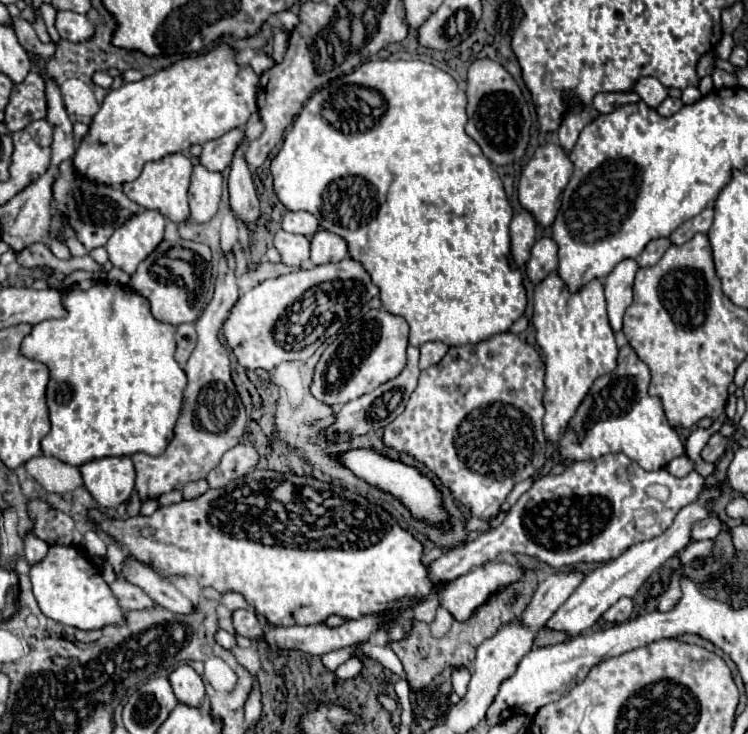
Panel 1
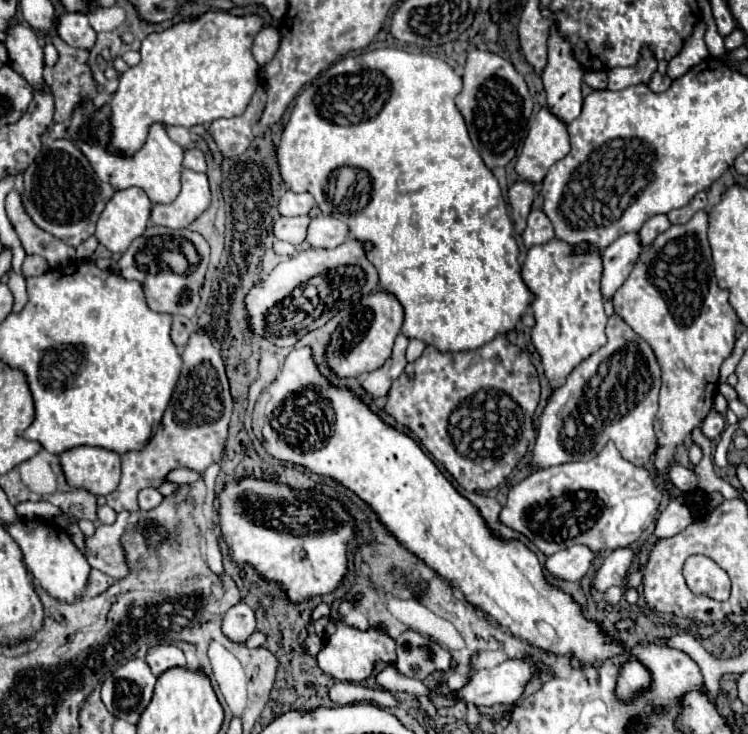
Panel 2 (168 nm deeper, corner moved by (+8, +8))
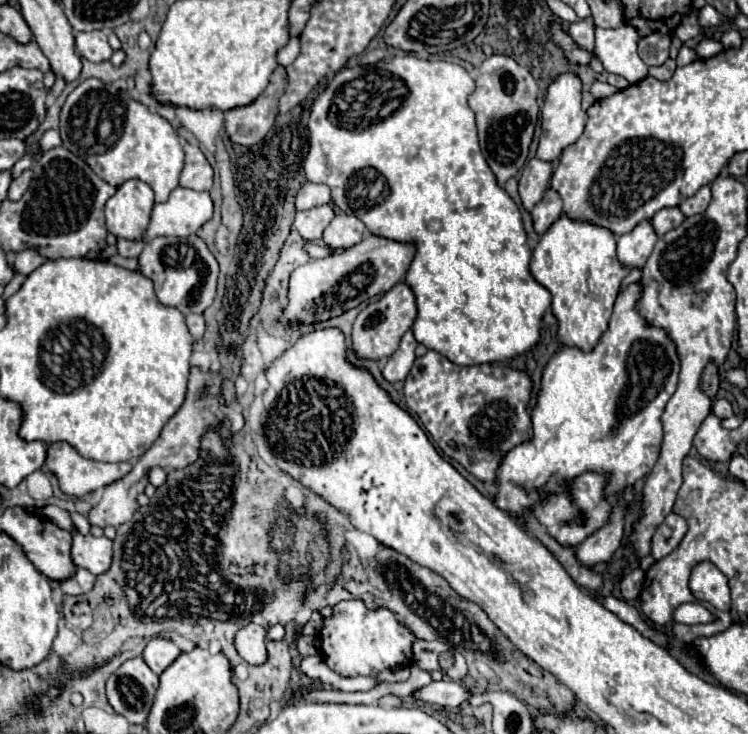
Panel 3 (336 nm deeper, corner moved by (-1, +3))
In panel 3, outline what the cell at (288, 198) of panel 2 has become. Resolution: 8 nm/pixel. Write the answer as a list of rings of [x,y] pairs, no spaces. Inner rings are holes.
[[[306,182],[298,194],[296,194],[296,210],[310,210],[322,204],[330,204],[330,188],[326,188],[324,184],[310,184]]]

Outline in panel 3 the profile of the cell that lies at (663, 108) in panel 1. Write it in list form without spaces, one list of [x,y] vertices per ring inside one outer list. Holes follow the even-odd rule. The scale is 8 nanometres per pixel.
[[[668,58],[666,64],[662,64],[662,66],[652,66],[652,68],[650,68],[650,76],[654,76],[656,80],[666,82],[666,80],[672,78],[674,70],[676,70],[676,62],[674,62],[672,58]]]

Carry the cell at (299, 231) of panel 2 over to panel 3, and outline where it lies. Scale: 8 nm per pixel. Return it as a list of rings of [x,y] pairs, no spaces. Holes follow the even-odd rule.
[[[326,204],[322,208],[312,208],[306,212],[296,212],[294,218],[294,228],[298,230],[298,234],[310,242],[310,240],[320,240],[324,228],[332,222],[334,218],[334,210]]]

